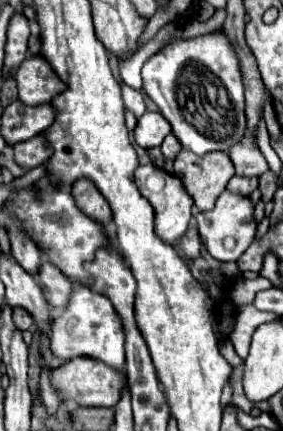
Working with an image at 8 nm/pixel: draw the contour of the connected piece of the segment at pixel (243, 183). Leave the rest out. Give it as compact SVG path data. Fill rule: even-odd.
M234 175L234 177L228 181L228 187L226 187L226 189L228 189L230 193L242 193L244 197L248 197L256 187L258 187L258 179L256 179L256 177L250 177L250 179L248 179L248 177L236 177L236 175Z

